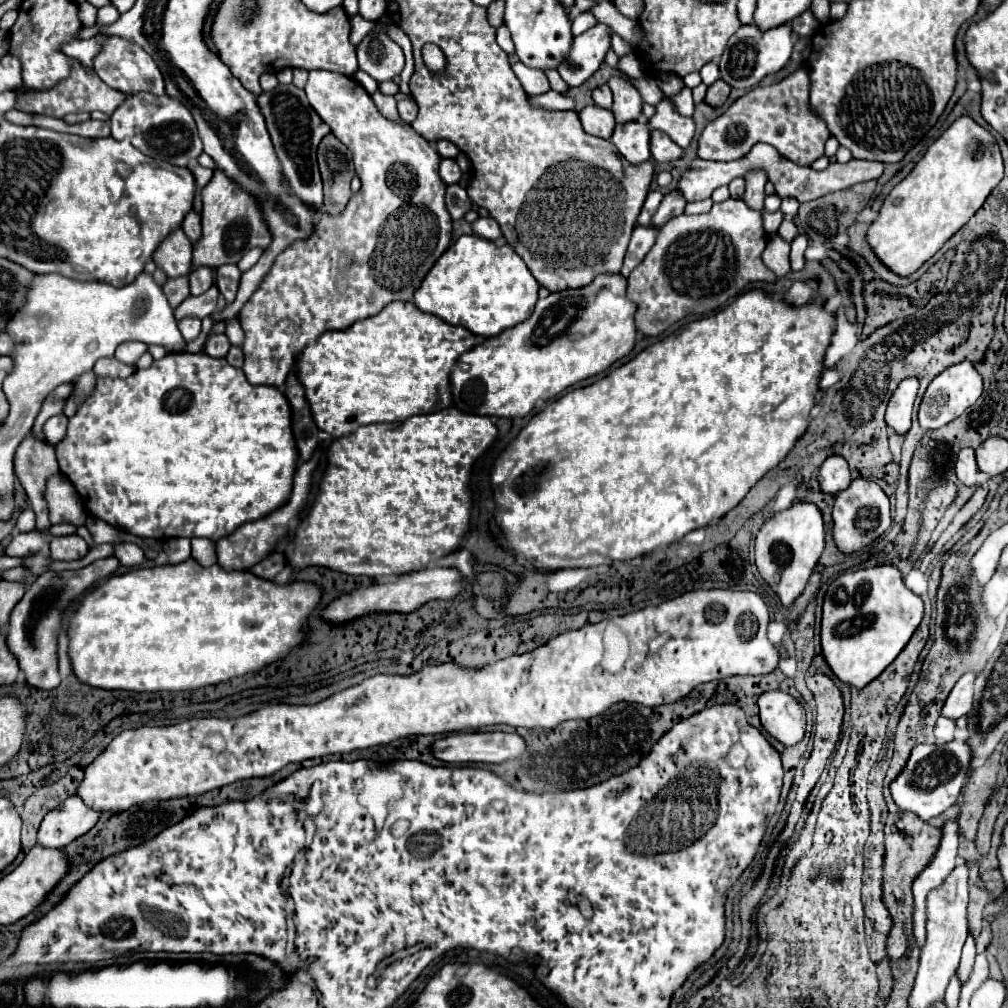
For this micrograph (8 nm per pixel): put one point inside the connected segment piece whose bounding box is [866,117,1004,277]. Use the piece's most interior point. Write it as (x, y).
(948, 185)

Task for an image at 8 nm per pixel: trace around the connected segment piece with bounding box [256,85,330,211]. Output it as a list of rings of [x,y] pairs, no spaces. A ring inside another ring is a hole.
[[[278,85],[276,89],[258,95],[258,107],[264,115],[268,133],[274,143],[274,151],[282,163],[284,175],[294,193],[314,209],[322,209],[322,179],[316,163],[316,149],[330,127],[310,109],[306,93],[294,85]]]

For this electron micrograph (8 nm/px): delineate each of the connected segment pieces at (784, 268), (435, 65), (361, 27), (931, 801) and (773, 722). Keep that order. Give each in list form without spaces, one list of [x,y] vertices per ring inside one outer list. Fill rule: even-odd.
[[[778,233],[770,235],[762,259],[764,259],[764,265],[776,273],[776,277],[784,277],[790,271],[788,255],[790,255],[790,243],[784,241]]]
[[[424,45],[422,48],[422,57],[428,69],[432,72],[439,72],[444,69],[444,54],[436,45]]]
[[[356,15],[356,17],[352,17],[350,19],[350,23],[352,23],[352,33],[350,33],[350,41],[354,43],[354,45],[358,45],[362,39],[364,39],[364,35],[374,27],[374,21],[366,21],[366,19],[362,19],[360,15]]]
[[[950,741],[946,745],[916,745],[912,749],[912,755],[904,767],[904,771],[898,775],[898,779],[892,783],[892,797],[898,803],[900,809],[912,811],[922,819],[932,819],[944,813],[948,807],[956,803],[960,797],[962,787],[966,785],[968,767],[970,767],[972,751],[966,741]]]
[[[768,691],[758,697],[762,727],[786,747],[802,741],[806,731],[804,707],[784,691]]]

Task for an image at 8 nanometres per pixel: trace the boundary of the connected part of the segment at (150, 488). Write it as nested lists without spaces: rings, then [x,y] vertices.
[[[168,353],[166,357],[154,361],[148,369],[138,369],[134,375],[126,379],[98,377],[94,391],[86,397],[86,401],[78,407],[76,415],[68,419],[66,437],[56,445],[56,459],[60,473],[70,479],[76,493],[82,497],[86,511],[106,521],[116,529],[126,529],[136,537],[146,539],[170,539],[170,537],[206,537],[218,541],[228,537],[234,529],[248,521],[256,521],[258,517],[266,517],[278,507],[282,507],[292,491],[292,477],[298,467],[298,453],[294,453],[294,439],[290,433],[290,405],[286,405],[286,397],[270,385],[250,385],[242,373],[242,369],[232,367],[226,359],[214,359],[206,353]]]

